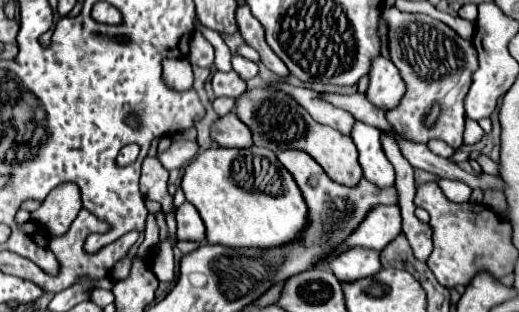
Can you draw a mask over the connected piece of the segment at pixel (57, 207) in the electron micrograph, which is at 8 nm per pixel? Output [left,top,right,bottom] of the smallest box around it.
[32,184,82,236]

